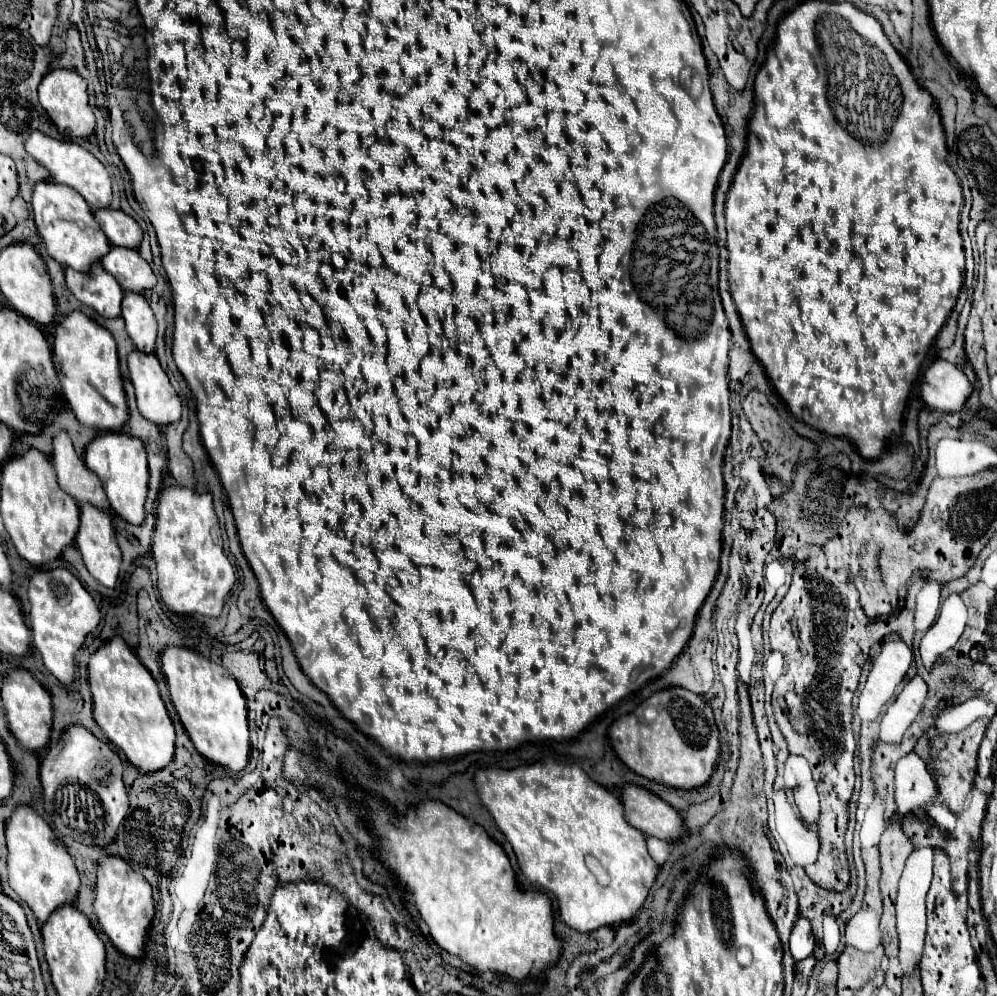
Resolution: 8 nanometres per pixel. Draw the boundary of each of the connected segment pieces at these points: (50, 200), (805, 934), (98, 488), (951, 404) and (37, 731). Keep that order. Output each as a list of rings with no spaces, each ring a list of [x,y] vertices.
[[[41,181],[33,189],[31,205],[37,233],[43,237],[47,253],[63,267],[85,273],[93,261],[99,261],[109,251],[109,241],[105,233],[101,233],[101,227],[95,223],[93,211],[75,189],[55,181]]]
[[[799,917],[795,921],[795,927],[793,927],[793,933],[791,933],[791,953],[793,953],[793,959],[799,963],[803,959],[807,959],[809,955],[813,955],[813,949],[815,949],[815,939],[813,939],[813,933],[811,933],[811,925],[807,919]]]
[[[59,431],[53,437],[51,461],[61,489],[65,489],[79,503],[93,503],[95,507],[109,511],[109,501],[99,477],[75,453],[67,431]]]
[[[933,361],[921,375],[921,399],[935,411],[961,411],[973,387],[965,373],[949,361]]]
[[[9,669],[7,677],[3,679],[1,699],[7,711],[5,715],[7,715],[9,729],[17,737],[19,745],[29,751],[39,751],[41,747],[45,747],[49,741],[51,715],[53,715],[51,695],[47,693],[47,689],[27,669]]]

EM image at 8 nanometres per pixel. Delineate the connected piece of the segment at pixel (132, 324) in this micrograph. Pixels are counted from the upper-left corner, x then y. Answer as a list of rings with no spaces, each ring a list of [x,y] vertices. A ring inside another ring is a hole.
[[[125,293],[121,303],[121,317],[127,323],[127,333],[135,347],[145,353],[155,351],[157,321],[155,315],[141,293]]]

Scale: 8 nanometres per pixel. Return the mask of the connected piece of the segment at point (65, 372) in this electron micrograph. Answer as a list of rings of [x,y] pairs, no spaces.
[[[81,311],[65,315],[53,335],[53,365],[59,375],[65,399],[77,421],[93,429],[121,429],[127,421],[125,391],[119,373],[119,359],[113,335],[85,317]]]

